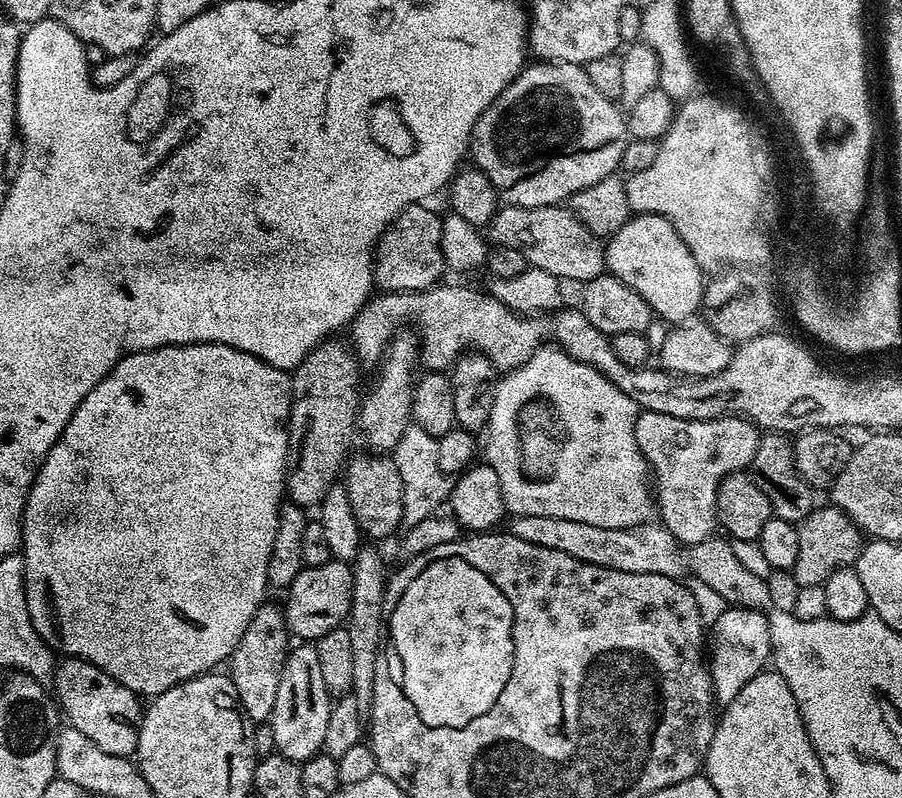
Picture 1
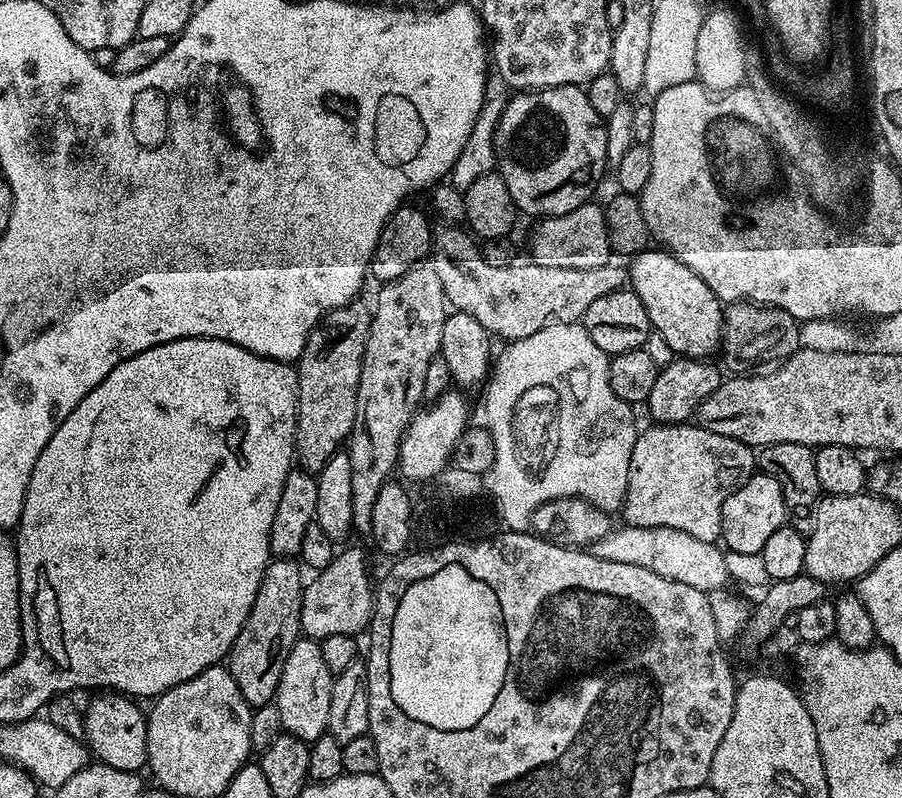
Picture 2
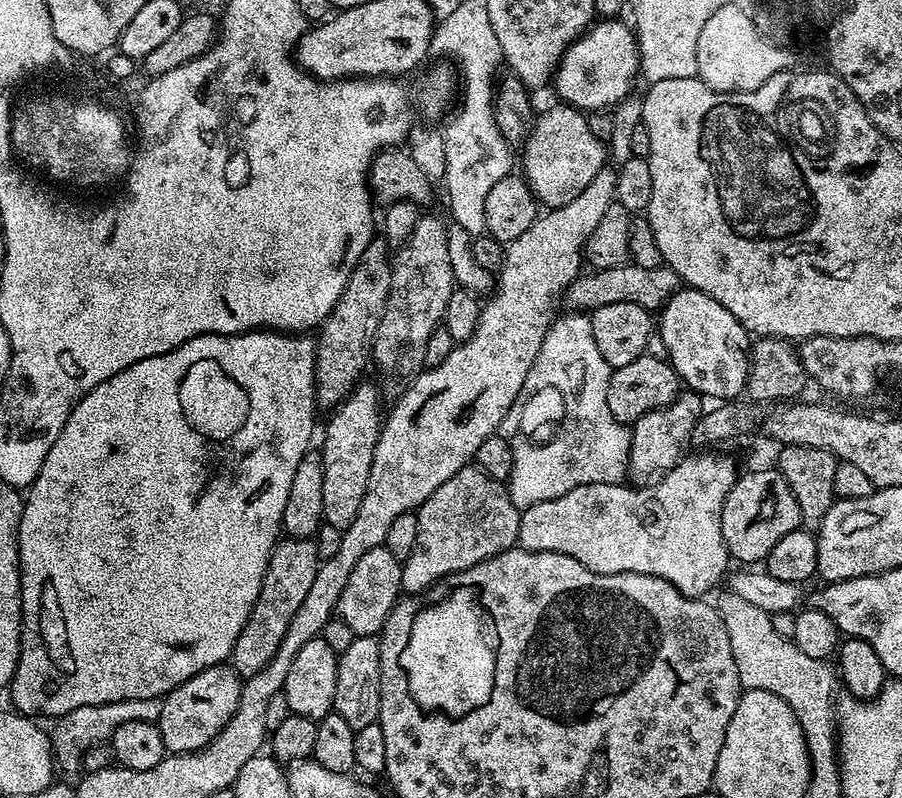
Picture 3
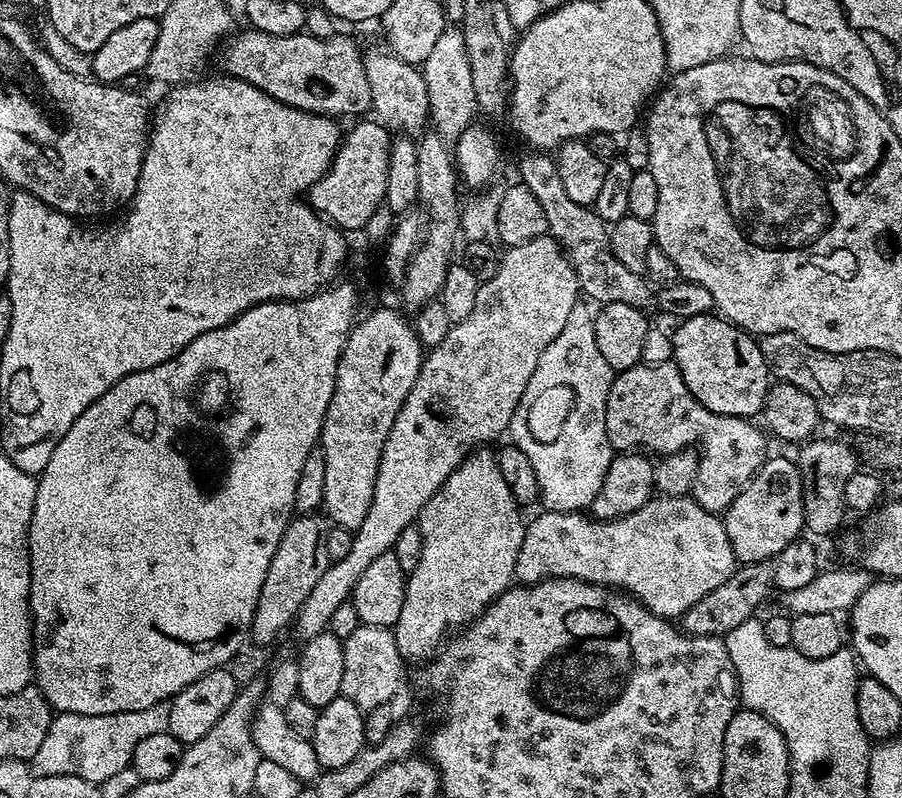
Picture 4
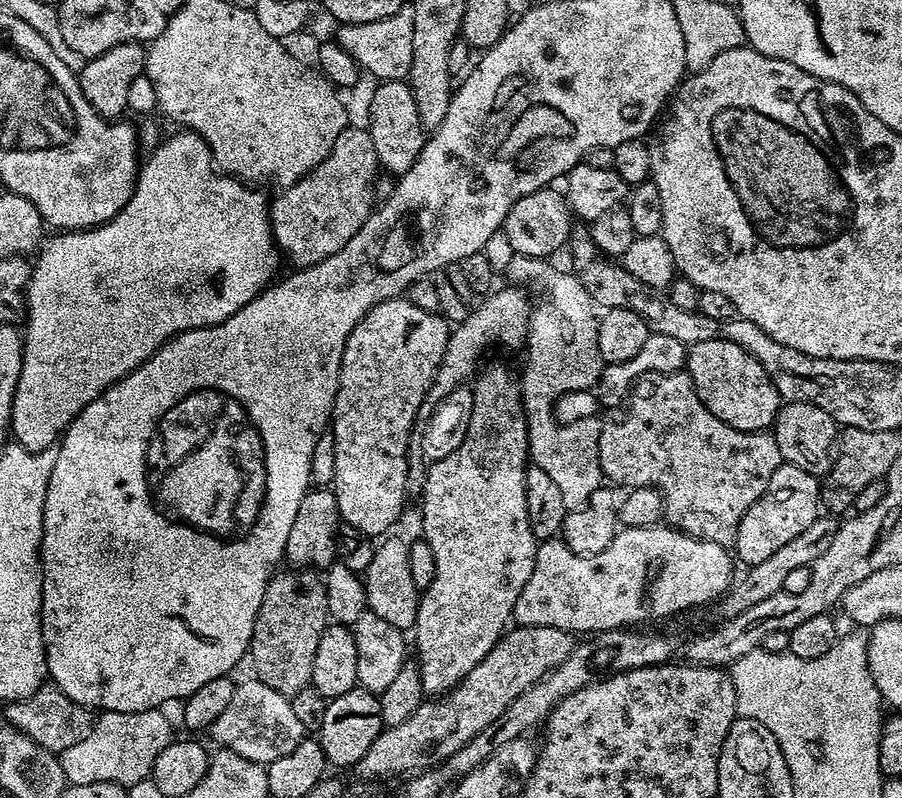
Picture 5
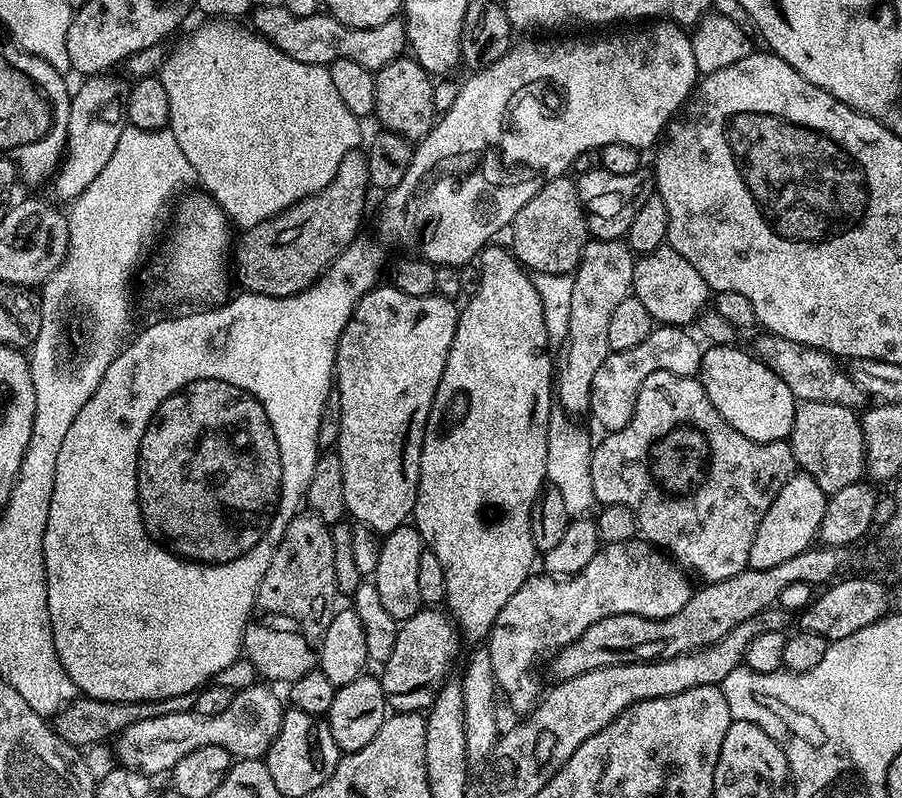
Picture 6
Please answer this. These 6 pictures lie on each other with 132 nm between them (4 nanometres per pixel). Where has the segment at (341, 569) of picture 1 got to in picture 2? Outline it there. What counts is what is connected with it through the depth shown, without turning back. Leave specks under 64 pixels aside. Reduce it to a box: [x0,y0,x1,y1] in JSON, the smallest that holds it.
[300,548,374,642]

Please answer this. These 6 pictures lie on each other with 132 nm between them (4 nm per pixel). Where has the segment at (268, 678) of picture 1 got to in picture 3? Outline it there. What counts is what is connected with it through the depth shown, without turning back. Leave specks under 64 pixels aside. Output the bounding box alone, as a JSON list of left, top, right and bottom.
[230,538,321,678]

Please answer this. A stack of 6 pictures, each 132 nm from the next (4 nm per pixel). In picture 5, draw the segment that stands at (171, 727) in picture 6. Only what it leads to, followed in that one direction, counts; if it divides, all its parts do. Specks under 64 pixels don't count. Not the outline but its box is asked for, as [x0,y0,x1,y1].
[210,678,306,765]

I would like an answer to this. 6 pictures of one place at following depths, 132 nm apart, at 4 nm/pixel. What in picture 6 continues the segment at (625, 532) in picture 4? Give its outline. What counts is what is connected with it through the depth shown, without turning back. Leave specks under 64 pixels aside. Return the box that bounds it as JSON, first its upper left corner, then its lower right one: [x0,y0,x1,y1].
[486,538,694,714]

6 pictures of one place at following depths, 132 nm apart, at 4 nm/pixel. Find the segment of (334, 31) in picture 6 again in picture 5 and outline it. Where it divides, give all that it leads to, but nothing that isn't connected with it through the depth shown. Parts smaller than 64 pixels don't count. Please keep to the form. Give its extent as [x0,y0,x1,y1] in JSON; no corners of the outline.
[334,2,414,80]

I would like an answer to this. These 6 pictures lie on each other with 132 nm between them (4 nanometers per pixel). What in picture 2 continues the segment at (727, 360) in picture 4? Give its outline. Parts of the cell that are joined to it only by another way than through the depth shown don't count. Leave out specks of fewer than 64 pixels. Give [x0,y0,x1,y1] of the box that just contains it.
[631,250,724,360]

